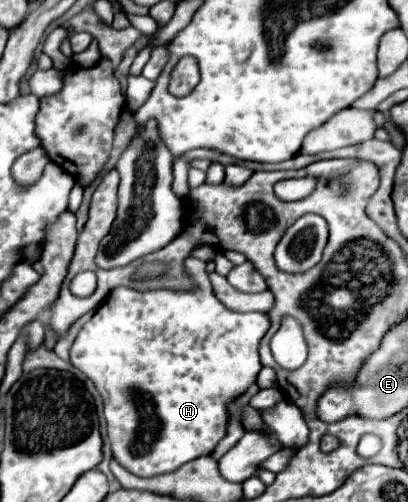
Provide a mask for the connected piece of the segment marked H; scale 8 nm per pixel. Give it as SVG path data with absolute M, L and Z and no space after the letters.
M188 256L184 260L184 268L186 268L186 274L190 276L190 280L194 282L194 288L190 288L190 290L170 290L170 288L134 290L134 288L126 288L126 286L114 288L108 294L108 298L100 304L100 308L92 316L92 320L84 324L84 328L80 330L80 334L74 340L74 346L70 350L70 362L80 372L84 372L94 382L96 390L102 394L104 416L106 416L106 422L108 422L108 438L110 438L110 448L112 448L114 458L128 472L132 472L136 476L142 476L142 478L168 474L168 472L178 470L182 464L186 464L194 458L208 456L214 450L214 446L218 444L218 440L226 434L226 418L228 418L226 416L226 404L228 404L228 400L242 394L250 384L254 384L256 378L258 378L258 372L262 370L260 356L258 356L258 344L270 328L268 314L264 314L264 312L244 312L244 314L242 312L232 312L222 302L218 302L218 298L214 298L214 294L212 294L210 282L208 282L206 262Z

